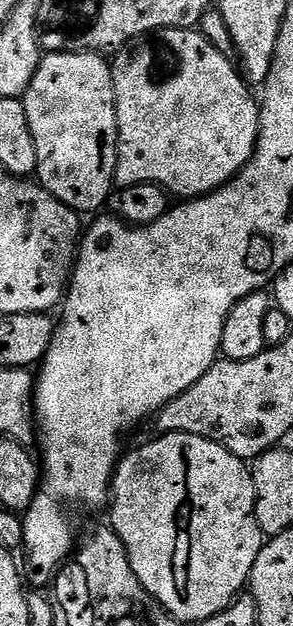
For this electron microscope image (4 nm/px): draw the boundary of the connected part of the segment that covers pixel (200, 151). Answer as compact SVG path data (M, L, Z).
M163 27L162 30L155 31L149 37L117 52L113 56L112 66L114 68L114 104L118 118L118 168L114 178L119 188L131 187L137 183L155 183L171 196L179 195L177 197L179 200L196 199L200 195L209 195L210 192L217 191L219 187L226 186L253 157L254 147L258 144L259 100L250 92L253 91L251 84L246 82L241 70L232 62L231 56L220 53L220 49L212 45L212 41L202 36L201 30L189 27Z

